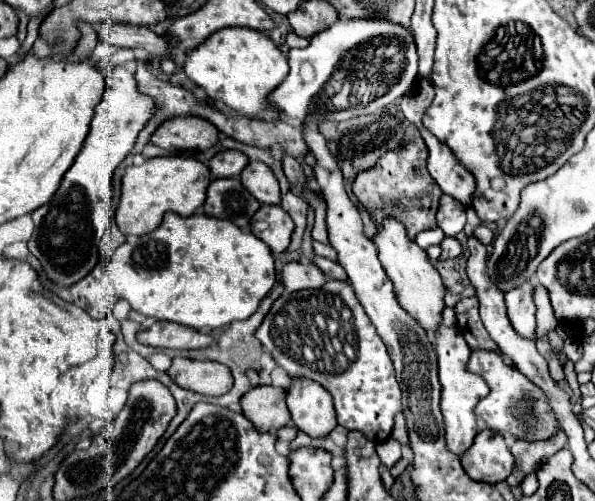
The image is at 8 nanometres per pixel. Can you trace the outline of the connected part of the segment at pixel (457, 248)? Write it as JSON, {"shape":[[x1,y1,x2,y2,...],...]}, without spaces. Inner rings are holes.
{"shape":[[445,238,441,242,441,248,443,248,443,254,441,258,455,258,463,252,463,246,457,242,457,238]]}

